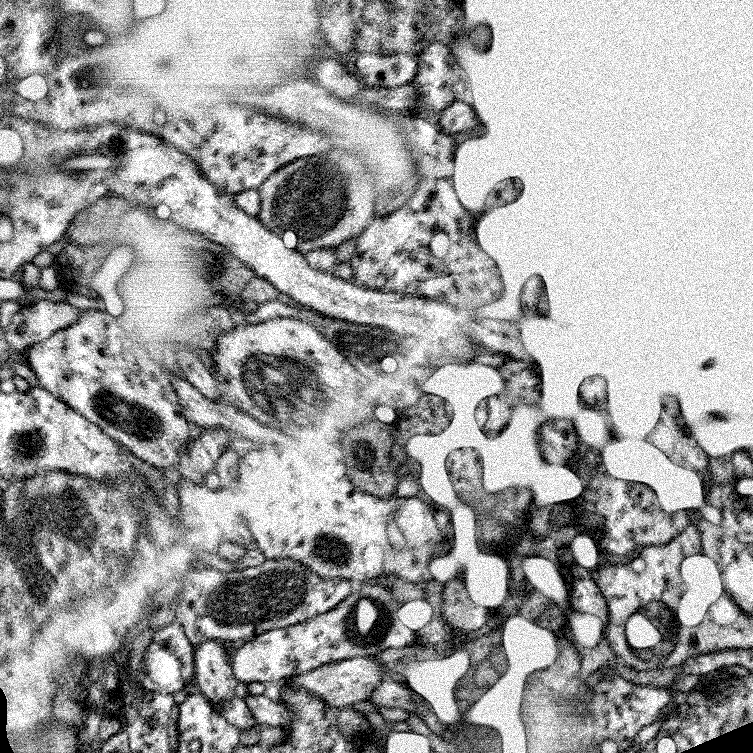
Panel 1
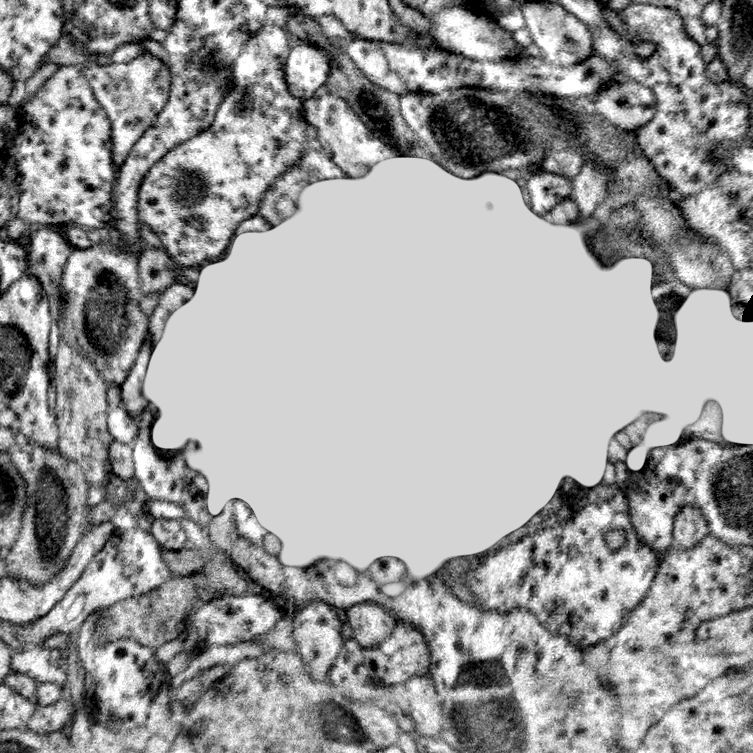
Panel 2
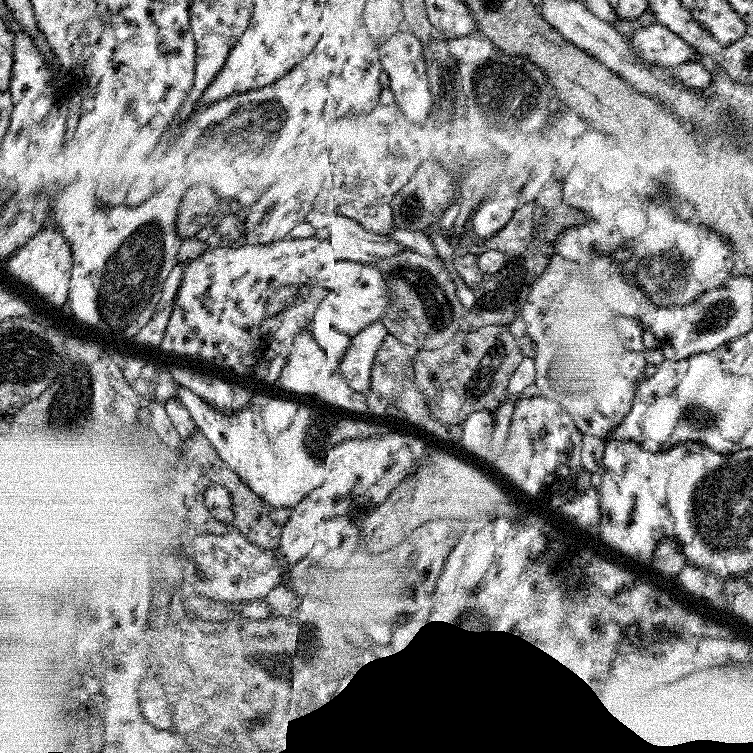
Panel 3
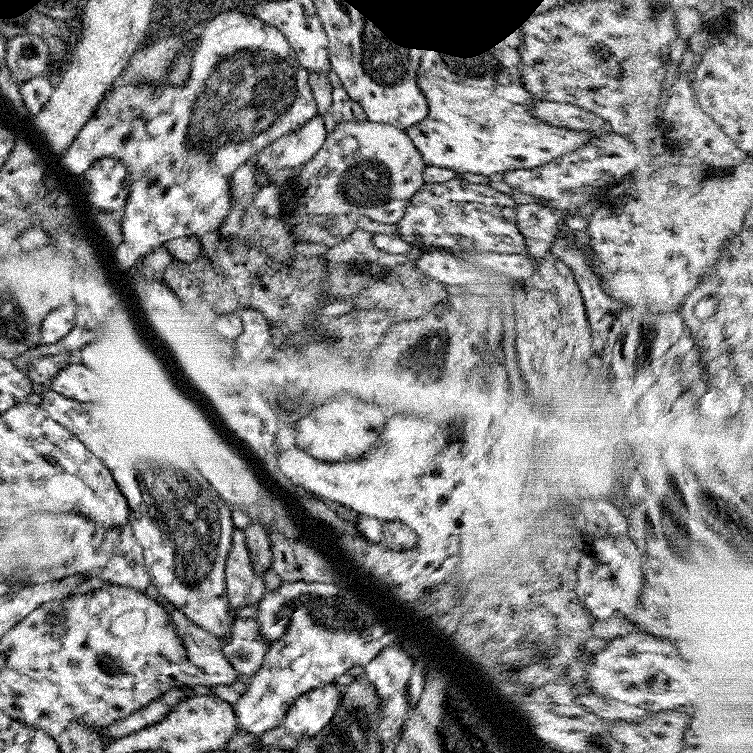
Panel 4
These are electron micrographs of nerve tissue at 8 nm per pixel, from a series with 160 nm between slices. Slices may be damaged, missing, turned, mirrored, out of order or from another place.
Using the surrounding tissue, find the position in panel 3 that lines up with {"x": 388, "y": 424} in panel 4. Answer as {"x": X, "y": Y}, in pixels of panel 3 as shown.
{"x": 351, "y": 336}

